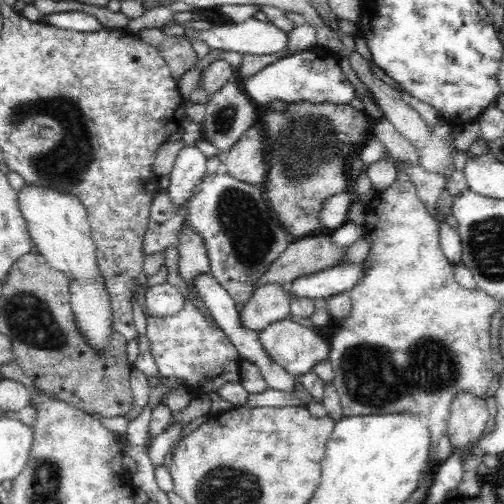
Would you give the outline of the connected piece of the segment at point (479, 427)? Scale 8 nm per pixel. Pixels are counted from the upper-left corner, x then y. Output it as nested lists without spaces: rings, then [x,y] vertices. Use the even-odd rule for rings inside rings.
[[[461,392],[449,409],[445,434],[453,451],[483,437],[489,416],[484,398]]]

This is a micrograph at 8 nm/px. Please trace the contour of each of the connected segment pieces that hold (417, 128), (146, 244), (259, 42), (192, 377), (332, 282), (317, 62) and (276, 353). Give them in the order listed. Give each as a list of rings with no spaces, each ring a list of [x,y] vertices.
[[[353,53],[350,56],[350,64],[357,77],[367,87],[367,90],[374,95],[374,98],[376,98],[377,106],[381,109],[384,117],[415,148],[416,153],[419,155],[418,165],[424,168],[427,173],[442,175],[444,177],[444,189],[448,191],[447,184],[453,179],[453,174],[456,172],[456,167],[454,167],[453,163],[455,148],[450,139],[450,134],[454,130],[454,127],[442,119],[436,122],[432,128],[429,127],[421,115],[405,102],[399,92],[393,90],[374,76],[373,72],[368,69],[366,60],[359,53]]]
[[[225,169],[213,173],[204,172],[195,190],[192,190],[192,194],[182,204],[173,206],[167,191],[161,190],[153,198],[151,207],[150,224],[143,240],[143,254],[147,256],[152,252],[166,250],[170,246],[176,248],[178,230],[193,230],[193,232],[200,233],[208,255],[210,275],[228,291],[234,302],[238,304],[245,305],[249,301],[254,291],[252,284],[260,278],[260,274],[263,274],[268,266],[272,265],[272,262],[276,261],[276,258],[279,258],[289,243],[288,231],[282,228],[267,204],[264,187],[242,182],[231,176]]]
[[[250,17],[242,23],[214,24],[209,30],[196,31],[198,38],[214,50],[240,54],[276,54],[286,46],[287,32],[263,19]]]
[[[186,298],[183,307],[175,315],[166,318],[146,317],[147,330],[143,335],[150,341],[152,355],[164,378],[182,380],[192,392],[218,390],[226,382],[239,382],[239,364],[242,359],[222,329],[208,326],[198,308]]]
[[[336,265],[320,272],[307,274],[289,283],[290,300],[307,298],[328,299],[338,292],[347,292],[360,280],[362,265]]]
[[[315,48],[306,52],[282,57],[264,66],[242,83],[242,90],[251,98],[255,106],[272,106],[286,102],[298,106],[301,102],[309,104],[336,103],[348,106],[355,96],[355,89],[342,73],[338,57],[329,50]]]
[[[289,318],[269,324],[258,333],[258,341],[262,345],[260,349],[264,349],[273,362],[291,375],[310,372],[318,362],[328,359],[329,342],[326,342],[326,338],[316,330],[292,322]]]

